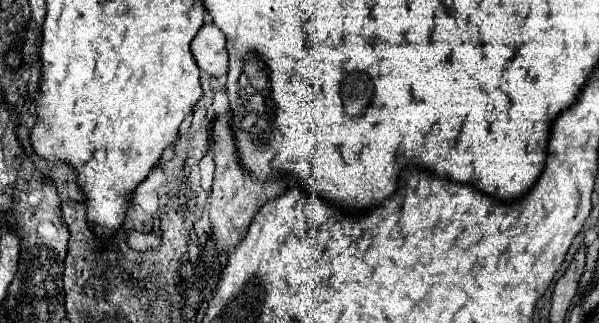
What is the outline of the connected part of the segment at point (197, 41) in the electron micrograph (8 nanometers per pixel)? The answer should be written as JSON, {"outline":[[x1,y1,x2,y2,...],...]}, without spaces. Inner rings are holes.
{"outline":[[205,21,205,25,199,29,191,43,193,57,197,65,213,75,221,77,227,73,227,49,225,49,225,33,217,29,211,21]]}

